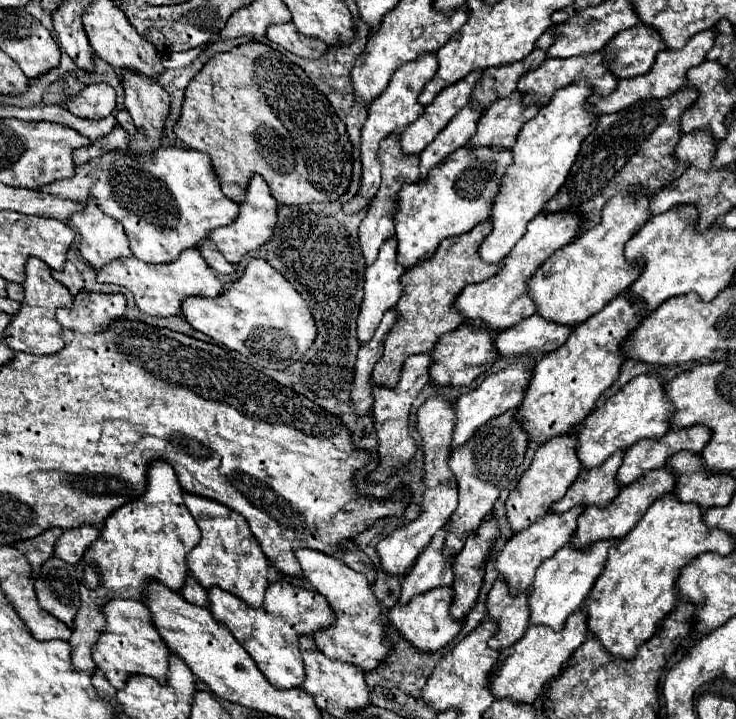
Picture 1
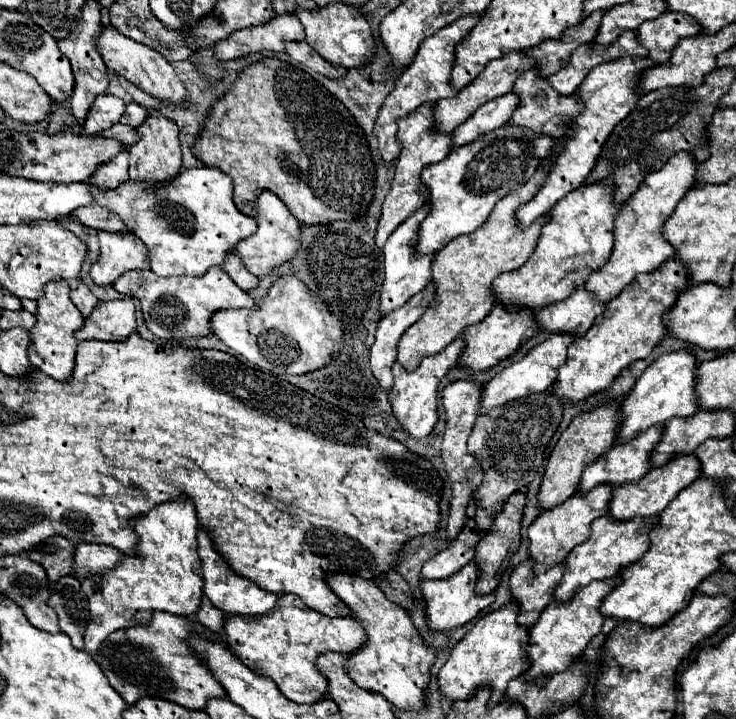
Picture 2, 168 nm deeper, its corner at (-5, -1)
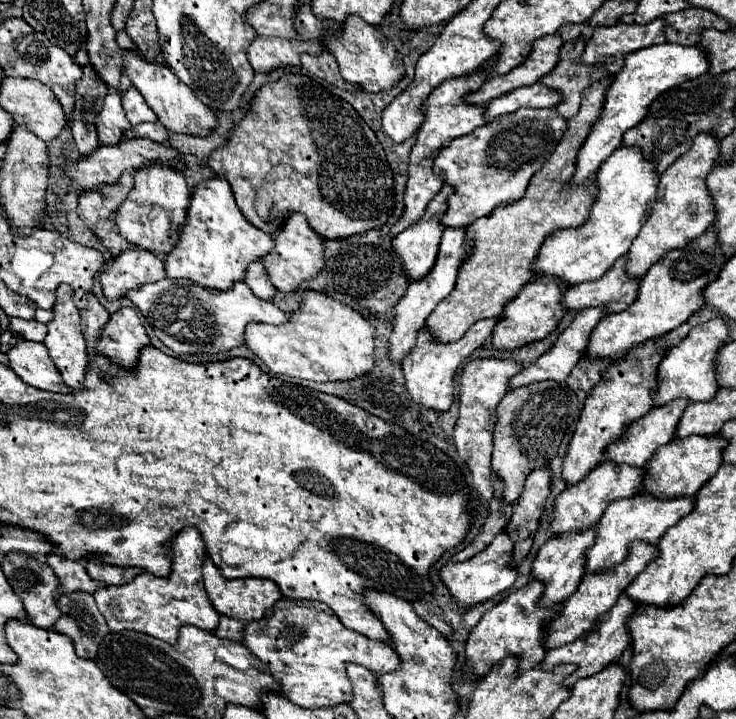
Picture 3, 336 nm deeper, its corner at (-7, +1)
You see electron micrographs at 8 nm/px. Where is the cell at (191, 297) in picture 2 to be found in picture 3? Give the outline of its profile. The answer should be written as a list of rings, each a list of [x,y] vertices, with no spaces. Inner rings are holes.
[[[160,280],[158,284],[146,284],[128,296],[142,316],[152,324],[154,334],[176,354],[218,354],[244,344],[244,330],[250,322],[268,322],[268,324],[286,324],[288,316],[268,300],[258,298],[244,282],[234,284],[230,292],[218,292],[202,288],[190,280]]]

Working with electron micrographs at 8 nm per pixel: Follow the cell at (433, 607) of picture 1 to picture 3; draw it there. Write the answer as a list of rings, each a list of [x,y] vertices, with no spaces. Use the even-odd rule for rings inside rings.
[[[500,532],[490,546],[486,546],[478,556],[472,556],[466,562],[448,562],[440,572],[444,584],[452,592],[454,600],[462,606],[474,606],[484,600],[490,600],[502,590],[508,590],[516,580],[516,566],[512,564],[512,540],[506,532]]]

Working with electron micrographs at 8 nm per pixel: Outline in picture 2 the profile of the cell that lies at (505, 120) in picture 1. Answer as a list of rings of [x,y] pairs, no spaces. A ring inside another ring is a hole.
[[[528,70],[528,72],[520,74],[518,80],[514,82],[512,92],[518,96],[518,108],[514,110],[508,124],[528,128],[534,134],[548,134],[552,138],[558,138],[564,134],[564,126],[568,122],[572,122],[574,116],[582,110],[582,106],[576,102],[574,96],[556,94],[556,90],[552,90],[552,86],[548,86],[548,82],[544,78],[538,78],[536,70]]]

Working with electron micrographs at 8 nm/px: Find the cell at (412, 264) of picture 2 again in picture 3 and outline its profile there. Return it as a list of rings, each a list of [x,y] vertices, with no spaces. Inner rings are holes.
[[[444,184],[444,188],[428,204],[424,216],[394,238],[394,252],[402,258],[408,280],[426,276],[436,262],[440,236],[444,232],[442,216],[446,214],[446,200],[452,192],[454,188]]]

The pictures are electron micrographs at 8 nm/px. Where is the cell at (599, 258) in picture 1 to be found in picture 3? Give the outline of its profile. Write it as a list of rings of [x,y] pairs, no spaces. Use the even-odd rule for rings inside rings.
[[[700,132],[694,138],[694,144],[690,152],[682,154],[666,172],[662,172],[660,188],[658,188],[658,200],[654,204],[654,210],[646,224],[642,226],[638,238],[634,238],[634,244],[628,252],[628,276],[630,278],[642,278],[644,272],[658,262],[668,250],[684,248],[690,238],[700,236],[706,232],[706,228],[714,222],[714,202],[706,188],[706,176],[714,168],[714,162],[720,156],[720,144],[714,134]]]

